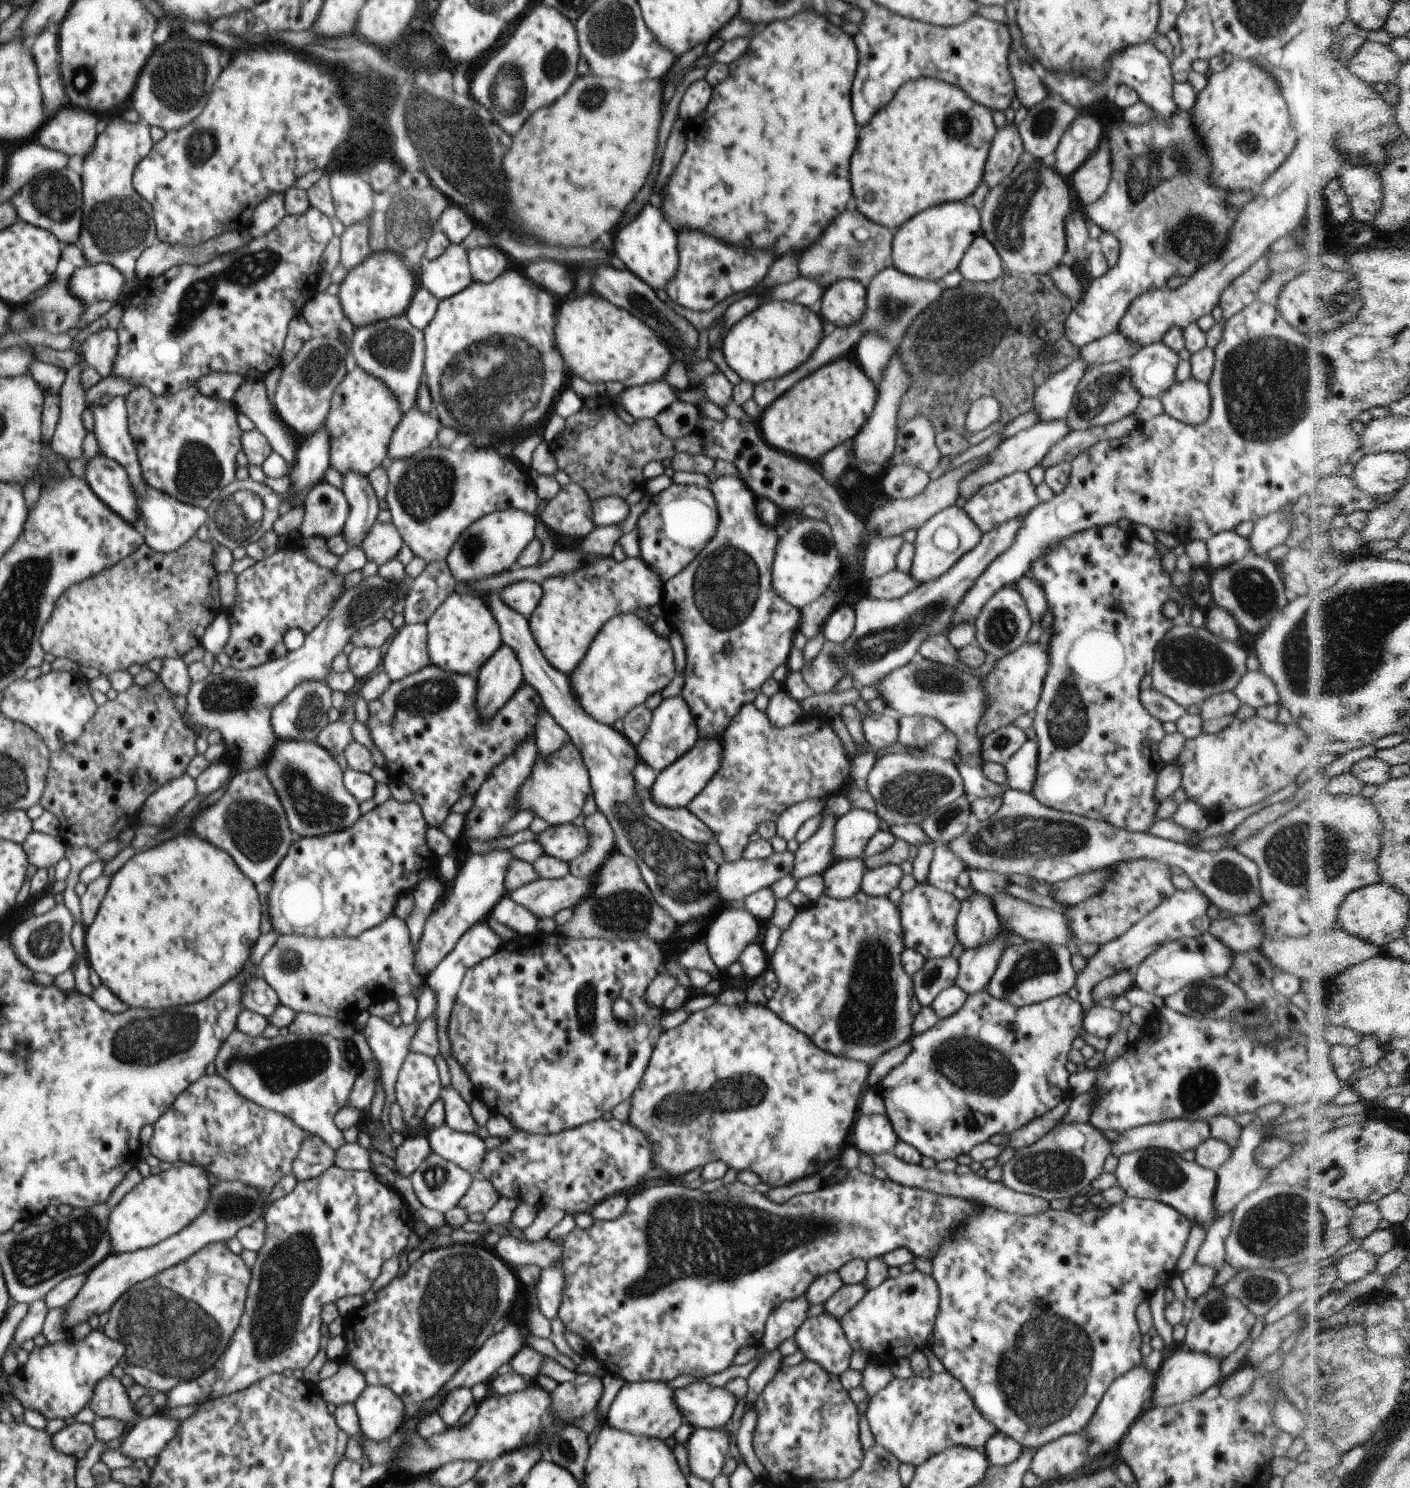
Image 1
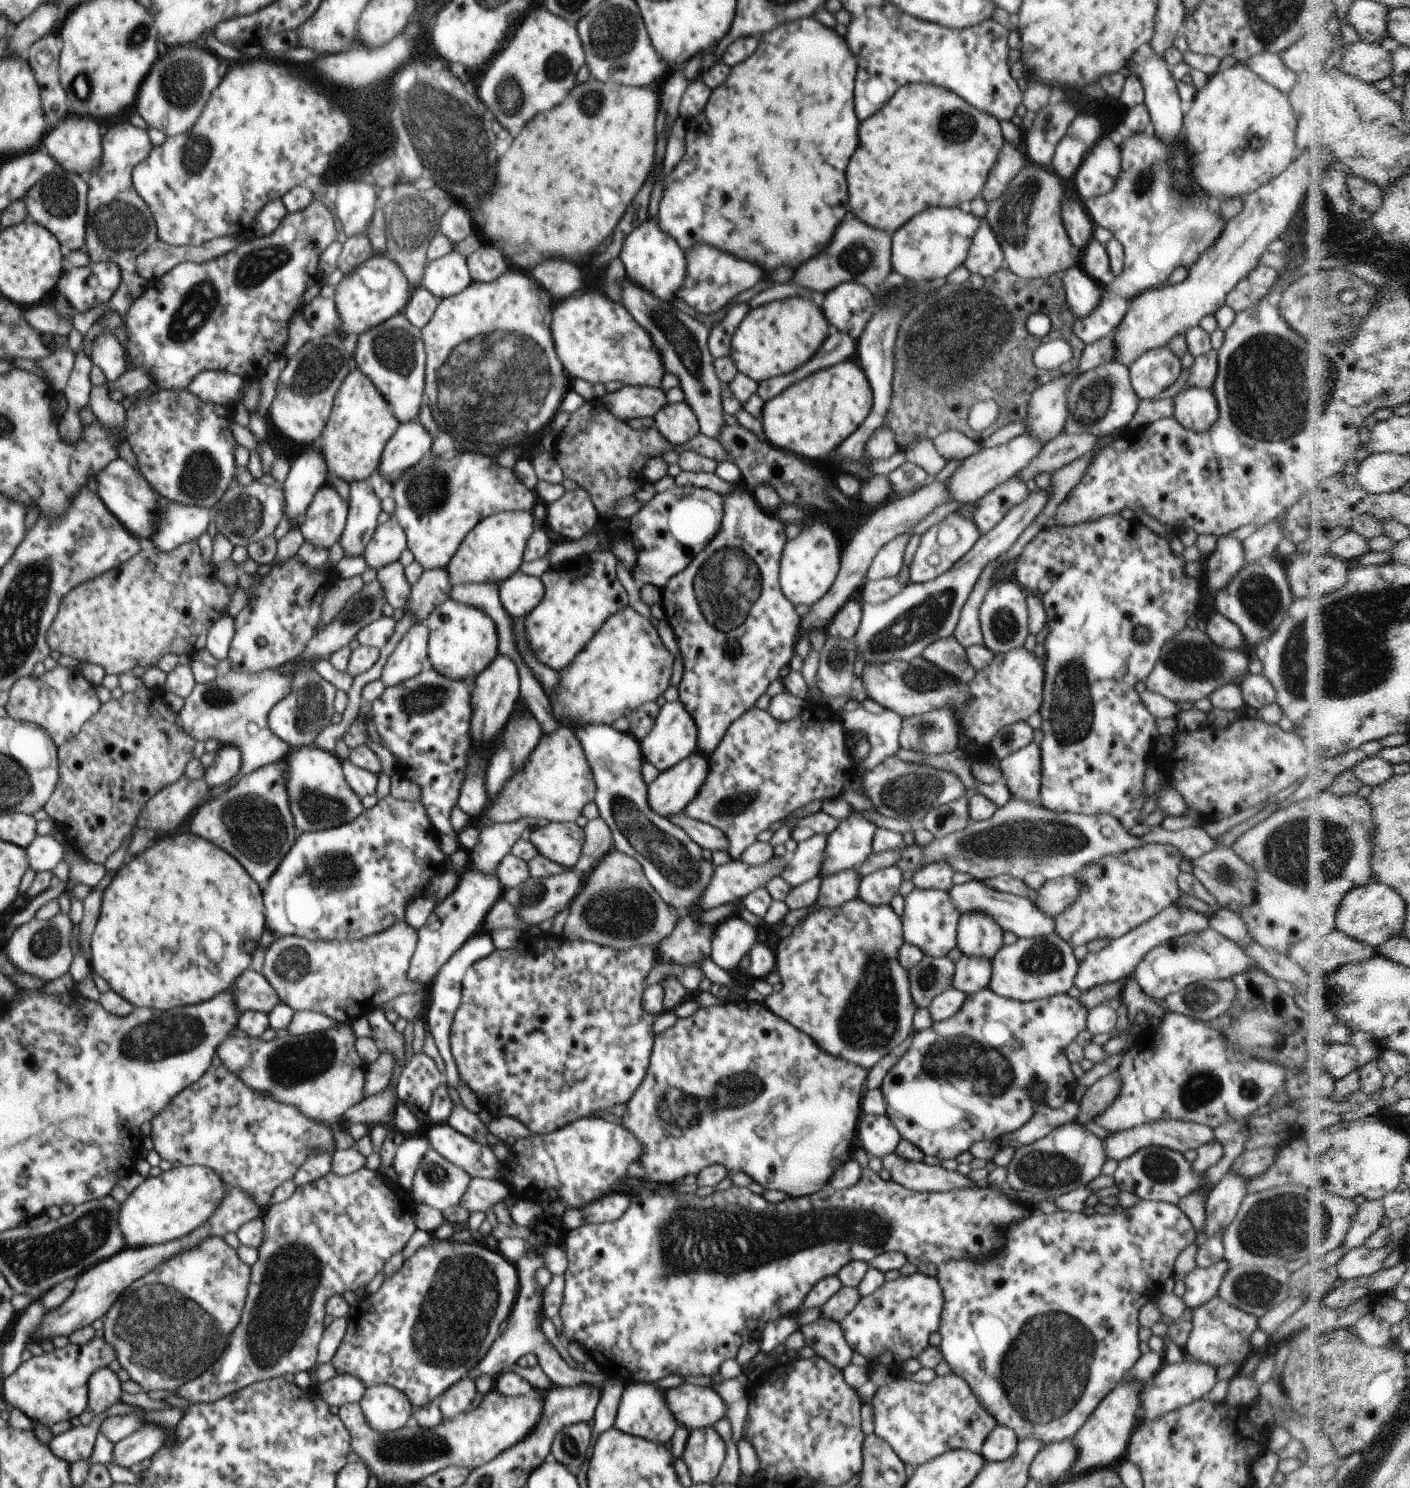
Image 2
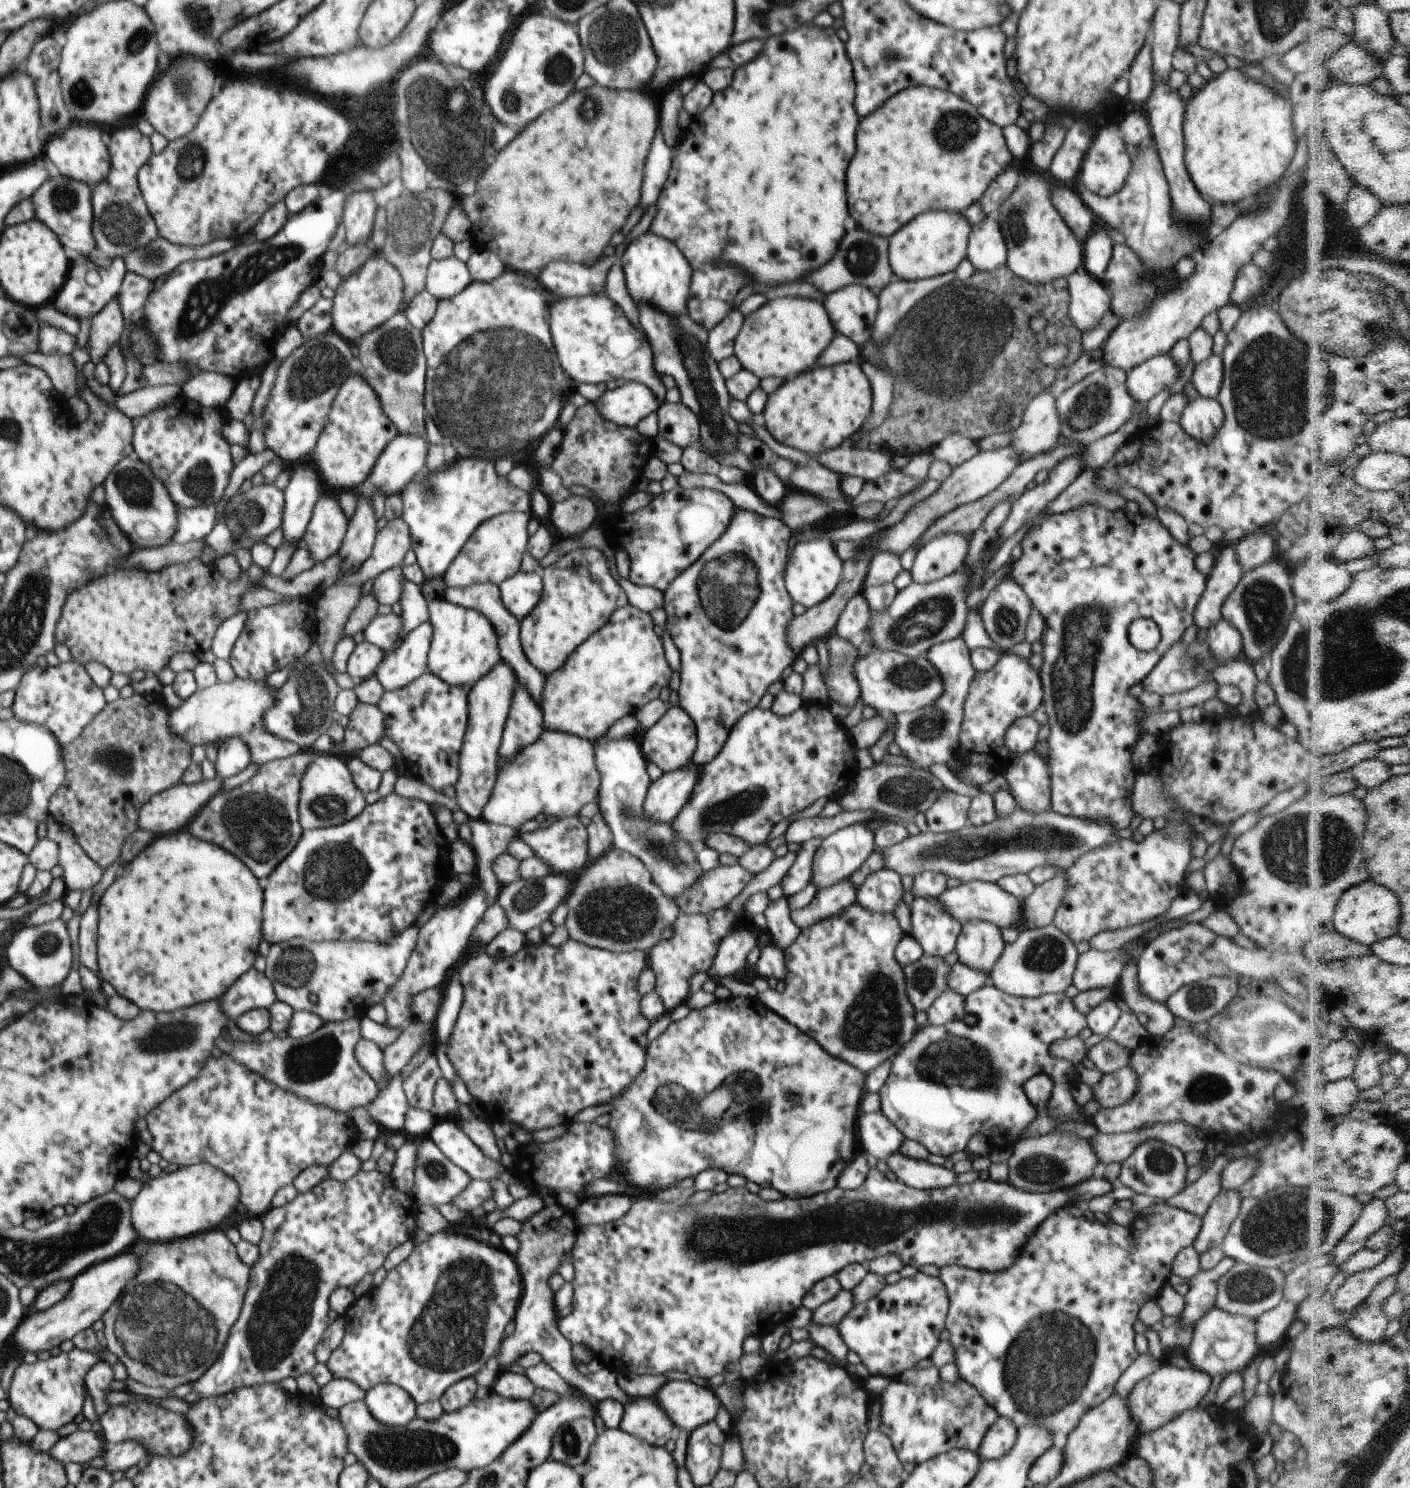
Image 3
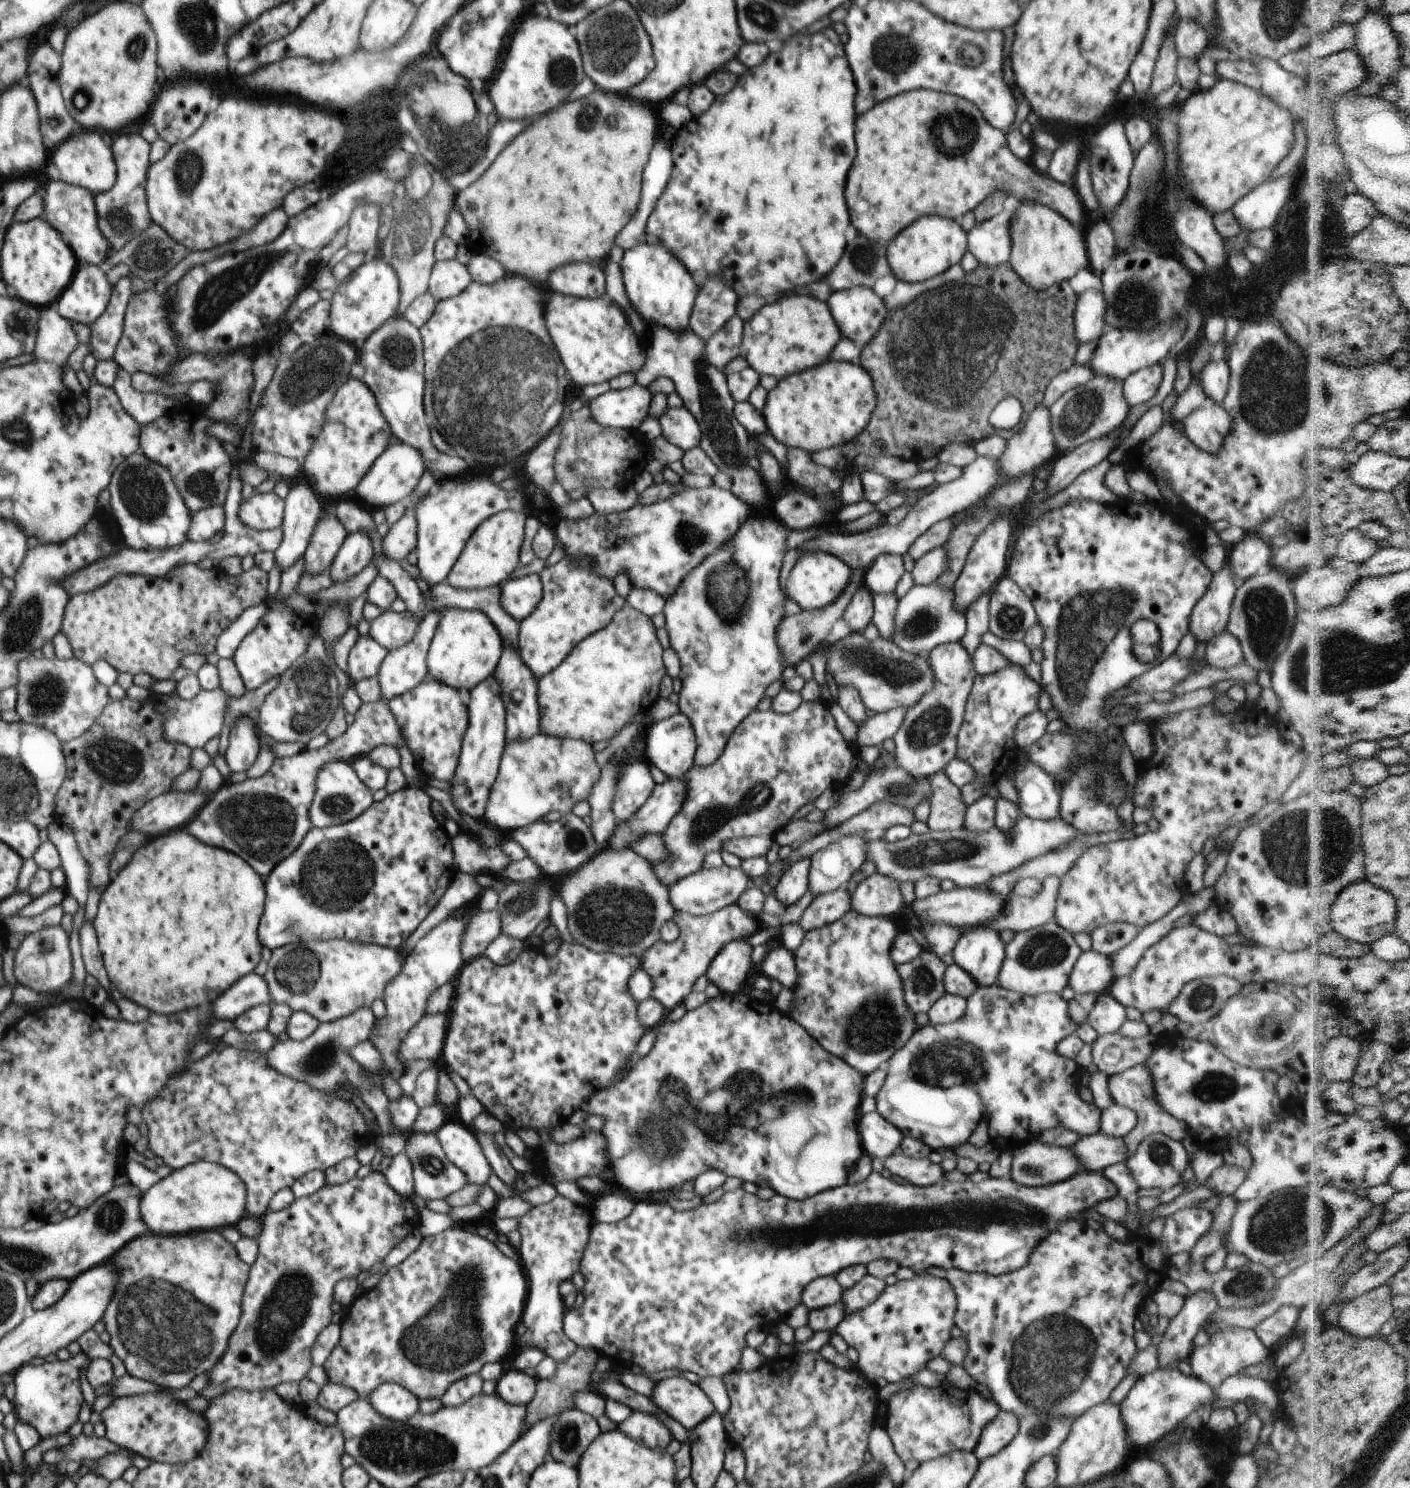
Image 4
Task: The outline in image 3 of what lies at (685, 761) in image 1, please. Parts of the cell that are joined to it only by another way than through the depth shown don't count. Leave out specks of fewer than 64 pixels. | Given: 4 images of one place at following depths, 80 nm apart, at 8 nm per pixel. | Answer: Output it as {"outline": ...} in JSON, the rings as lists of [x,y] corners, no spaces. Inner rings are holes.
{"outline":[[[694,764],[664,773],[652,781],[645,803],[643,815],[651,823],[672,824],[699,782],[700,768]]]}

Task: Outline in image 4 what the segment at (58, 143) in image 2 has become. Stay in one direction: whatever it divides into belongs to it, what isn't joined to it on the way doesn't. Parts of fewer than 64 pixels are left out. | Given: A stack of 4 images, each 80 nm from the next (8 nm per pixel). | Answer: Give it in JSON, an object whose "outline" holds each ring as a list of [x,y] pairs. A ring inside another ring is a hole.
{"outline":[[[82,132],[59,144],[51,153],[49,160],[60,171],[60,181],[69,185],[85,188],[94,196],[110,190],[117,179],[117,166],[111,147],[106,145],[104,138],[96,132]]]}

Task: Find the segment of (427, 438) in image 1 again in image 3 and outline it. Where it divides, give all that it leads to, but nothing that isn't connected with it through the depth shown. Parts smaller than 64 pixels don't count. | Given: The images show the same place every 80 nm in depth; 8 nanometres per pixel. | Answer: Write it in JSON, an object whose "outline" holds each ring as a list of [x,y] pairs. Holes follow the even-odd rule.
{"outline":[[[397,434],[377,458],[368,482],[385,497],[400,495],[426,468],[428,446],[424,436]]]}

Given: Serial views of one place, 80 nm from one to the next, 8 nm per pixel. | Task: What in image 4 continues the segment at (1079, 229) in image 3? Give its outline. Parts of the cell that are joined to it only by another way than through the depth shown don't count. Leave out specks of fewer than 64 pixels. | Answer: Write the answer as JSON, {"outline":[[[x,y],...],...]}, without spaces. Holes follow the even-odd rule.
{"outline":[[[916,89],[884,99],[873,109],[856,118],[856,146],[858,146],[858,154],[854,158],[854,164],[852,164],[852,168],[848,172],[848,180],[846,180],[846,204],[848,204],[850,220],[852,220],[854,228],[860,232],[860,235],[864,234],[868,240],[877,242],[880,245],[886,246],[901,230],[904,230],[916,219],[919,219],[920,216],[926,214],[940,215],[952,221],[959,221],[966,212],[972,212],[987,196],[995,192],[1003,192],[1005,195],[1012,196],[1012,198],[1016,198],[1016,200],[1020,200],[1022,203],[1030,201],[1050,207],[1072,224],[1085,230],[1088,212],[1083,206],[1079,195],[1068,185],[1056,182],[1054,179],[1046,176],[1046,174],[1041,176],[1026,161],[1017,159],[1016,155],[1009,149],[1005,132],[993,127],[983,117],[982,111],[973,102],[965,98],[932,89]]]}

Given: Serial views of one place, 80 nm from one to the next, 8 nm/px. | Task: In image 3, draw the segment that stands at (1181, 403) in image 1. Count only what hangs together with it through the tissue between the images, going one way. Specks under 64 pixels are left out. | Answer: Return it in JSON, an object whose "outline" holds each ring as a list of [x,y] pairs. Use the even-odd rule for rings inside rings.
{"outline":[[[1198,396],[1187,402],[1179,420],[1184,432],[1197,441],[1208,443],[1224,424],[1222,405],[1216,400]]]}

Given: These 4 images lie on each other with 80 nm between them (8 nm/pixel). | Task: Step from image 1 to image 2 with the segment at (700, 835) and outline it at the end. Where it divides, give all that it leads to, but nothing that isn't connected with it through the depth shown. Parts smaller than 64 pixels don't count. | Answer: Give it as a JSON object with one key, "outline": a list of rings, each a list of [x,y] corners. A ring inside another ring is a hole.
{"outline":[[[682,813],[668,817],[668,820],[672,821],[676,826],[684,829],[684,832],[691,836],[691,839],[701,848],[708,848],[708,850],[714,851],[726,851],[729,847],[729,840],[725,834],[716,827],[691,819]]]}

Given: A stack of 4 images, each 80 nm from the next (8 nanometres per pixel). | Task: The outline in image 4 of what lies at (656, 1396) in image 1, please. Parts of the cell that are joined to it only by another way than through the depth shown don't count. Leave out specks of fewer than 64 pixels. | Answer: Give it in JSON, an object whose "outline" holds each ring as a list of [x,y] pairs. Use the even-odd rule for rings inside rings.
{"outline":[[[632,1411],[632,1414],[618,1425],[618,1429],[632,1440],[659,1451],[666,1452],[666,1446],[673,1440],[671,1432],[656,1414]]]}

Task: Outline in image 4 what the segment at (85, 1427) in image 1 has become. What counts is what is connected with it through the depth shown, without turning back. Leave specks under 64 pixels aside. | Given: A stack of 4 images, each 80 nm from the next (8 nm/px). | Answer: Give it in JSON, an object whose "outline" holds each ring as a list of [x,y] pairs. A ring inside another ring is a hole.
{"outline":[[[82,1433],[80,1436],[73,1438],[70,1445],[61,1446],[57,1449],[49,1449],[43,1454],[43,1462],[47,1465],[60,1463],[61,1466],[66,1466],[68,1461],[81,1460],[96,1460],[107,1454],[116,1454],[119,1446],[106,1437],[85,1436]]]}

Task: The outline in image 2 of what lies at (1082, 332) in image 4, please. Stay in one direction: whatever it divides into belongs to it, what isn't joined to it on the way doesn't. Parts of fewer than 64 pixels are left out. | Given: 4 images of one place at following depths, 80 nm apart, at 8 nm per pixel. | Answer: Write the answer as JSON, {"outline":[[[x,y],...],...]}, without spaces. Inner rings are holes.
{"outline":[[[1079,266],[1070,267],[1062,274],[1062,280],[1069,309],[1075,317],[1086,318],[1099,307],[1103,297],[1102,285]]]}

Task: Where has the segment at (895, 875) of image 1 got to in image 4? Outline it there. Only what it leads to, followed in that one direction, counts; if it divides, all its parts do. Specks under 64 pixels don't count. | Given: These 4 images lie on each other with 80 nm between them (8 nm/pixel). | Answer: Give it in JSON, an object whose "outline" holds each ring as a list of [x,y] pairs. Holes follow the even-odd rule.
{"outline":[[[876,872],[866,877],[851,894],[851,910],[869,917],[899,919],[905,912],[900,884]]]}

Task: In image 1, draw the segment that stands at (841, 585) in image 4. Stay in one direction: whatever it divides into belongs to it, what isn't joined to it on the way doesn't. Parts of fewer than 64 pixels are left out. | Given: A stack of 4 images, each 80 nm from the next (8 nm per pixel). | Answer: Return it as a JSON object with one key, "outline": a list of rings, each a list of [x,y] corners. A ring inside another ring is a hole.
{"outline":[[[802,516],[790,524],[788,530],[779,526],[781,534],[773,562],[772,584],[780,598],[800,610],[806,604],[818,600],[828,590],[831,582],[843,573],[843,564],[832,540],[831,526],[824,520],[820,522]]]}

